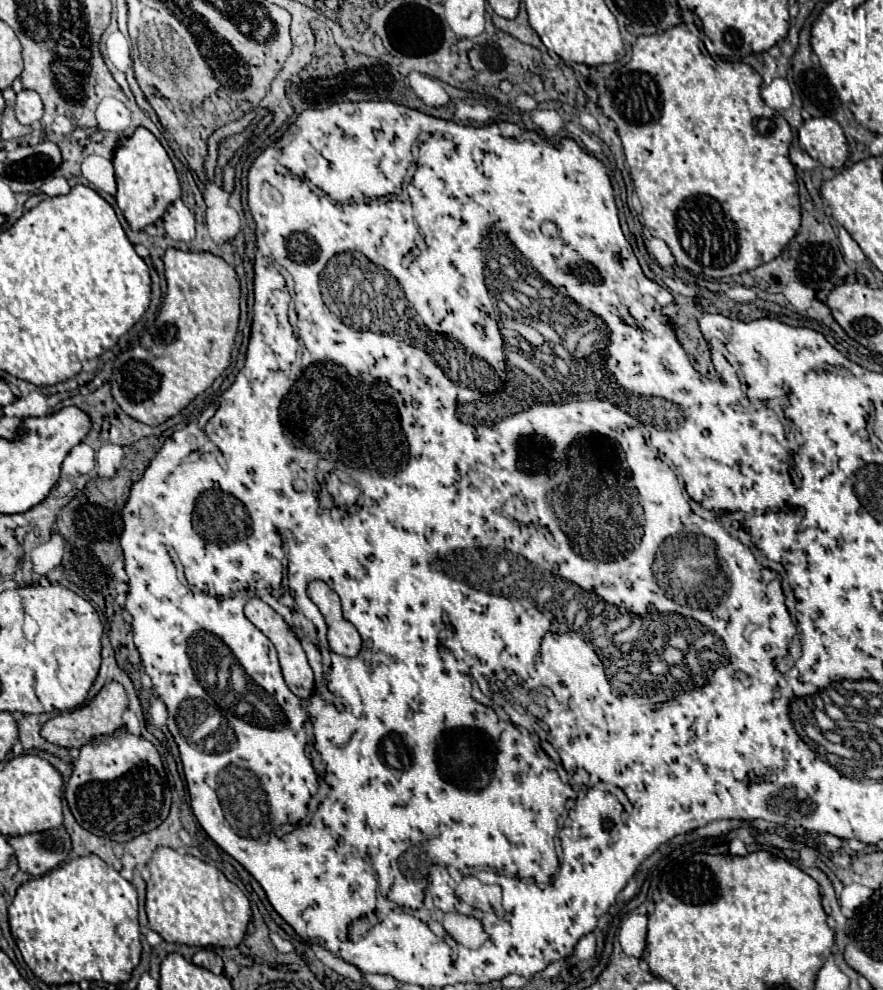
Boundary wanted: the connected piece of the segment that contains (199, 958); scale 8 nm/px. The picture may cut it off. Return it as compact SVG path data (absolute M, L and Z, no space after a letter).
M198 950L194 956L192 956L192 962L196 966L202 966L214 974L222 974L222 958L218 954L214 954L212 950Z

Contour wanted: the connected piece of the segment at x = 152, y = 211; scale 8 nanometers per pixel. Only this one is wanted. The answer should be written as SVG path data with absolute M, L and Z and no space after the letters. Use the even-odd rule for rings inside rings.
M136 128L136 132L126 140L126 144L114 152L112 162L116 168L116 182L118 182L116 204L122 210L132 230L144 230L146 224L158 222L166 212L166 208L180 198L182 190L174 164L164 146L150 130Z

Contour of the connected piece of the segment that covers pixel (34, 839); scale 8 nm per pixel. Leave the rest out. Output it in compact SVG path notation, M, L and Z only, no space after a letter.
M64 826L48 832L14 836L8 838L8 842L16 852L20 870L28 872L30 876L42 876L44 872L56 868L68 858L68 852L72 848L70 836Z

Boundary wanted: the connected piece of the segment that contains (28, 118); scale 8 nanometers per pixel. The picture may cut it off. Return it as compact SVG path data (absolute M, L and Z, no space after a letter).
M22 90L16 94L14 114L20 124L36 124L42 118L42 100L34 90Z

